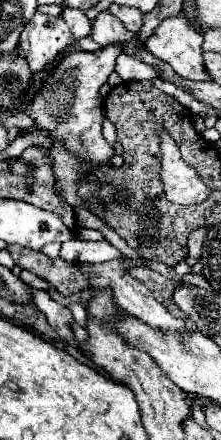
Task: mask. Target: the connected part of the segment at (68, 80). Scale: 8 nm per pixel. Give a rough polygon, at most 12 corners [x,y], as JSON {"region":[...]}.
{"region":[[122,47],[68,53],[22,107],[86,163],[108,163],[100,87]]}

